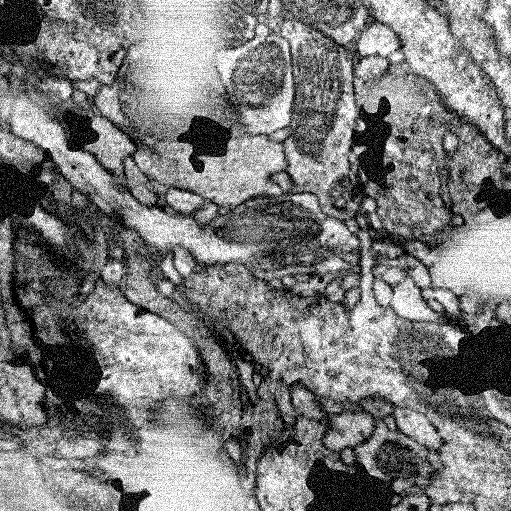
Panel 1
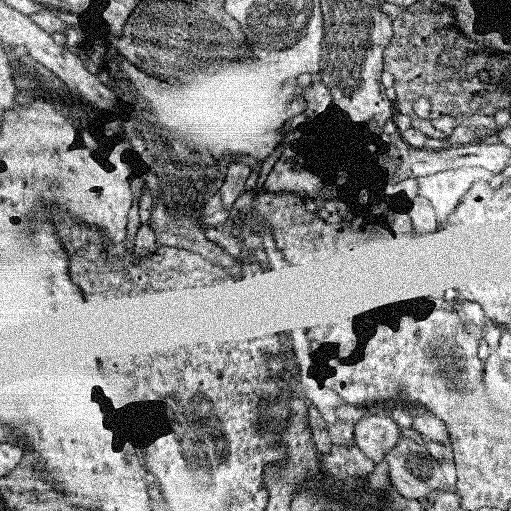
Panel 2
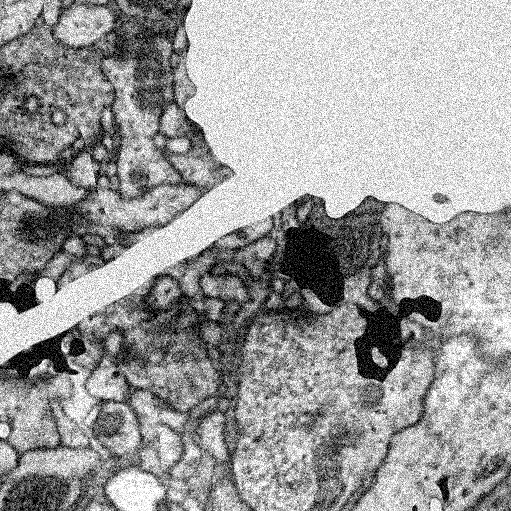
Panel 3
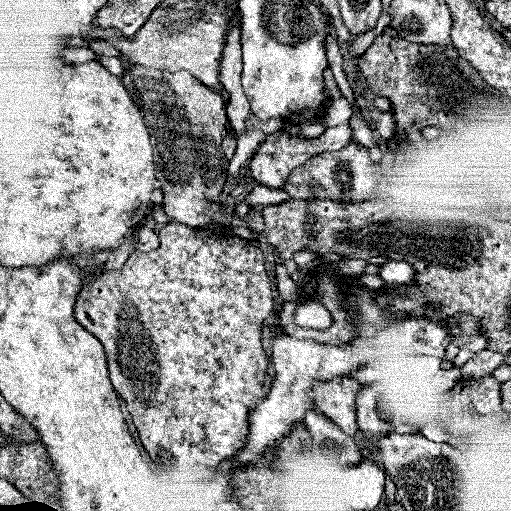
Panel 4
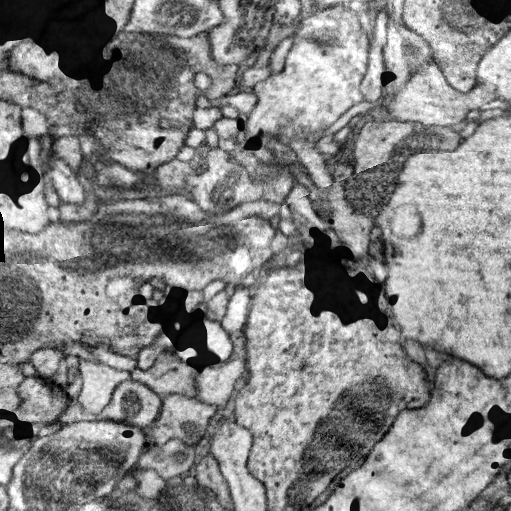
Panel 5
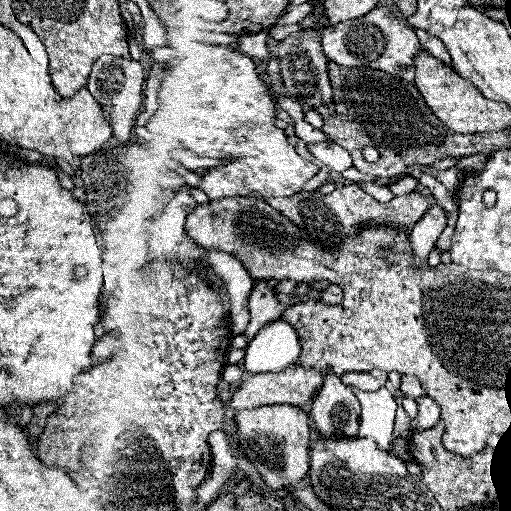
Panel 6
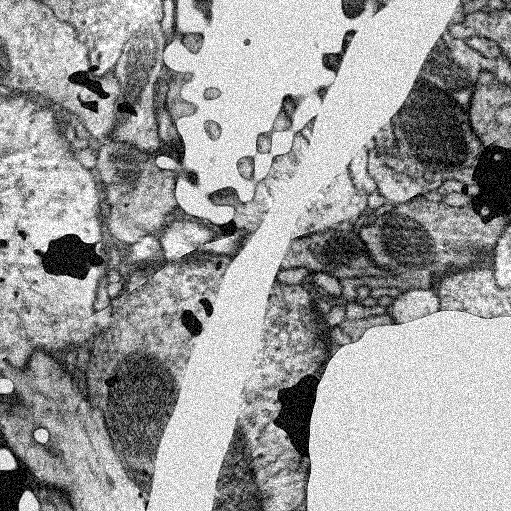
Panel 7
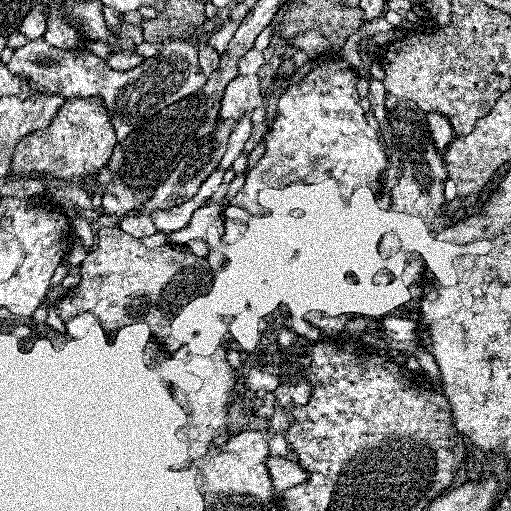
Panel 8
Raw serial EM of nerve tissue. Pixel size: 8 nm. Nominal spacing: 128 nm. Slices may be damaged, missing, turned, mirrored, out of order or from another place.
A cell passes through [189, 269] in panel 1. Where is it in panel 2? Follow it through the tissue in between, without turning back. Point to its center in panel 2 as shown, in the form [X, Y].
[234, 185]

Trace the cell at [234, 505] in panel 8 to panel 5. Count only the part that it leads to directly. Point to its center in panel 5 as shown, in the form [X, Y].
[181, 418]

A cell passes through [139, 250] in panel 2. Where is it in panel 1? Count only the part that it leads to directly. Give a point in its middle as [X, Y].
[113, 269]

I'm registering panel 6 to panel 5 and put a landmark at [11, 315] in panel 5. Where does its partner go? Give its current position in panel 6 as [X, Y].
[455, 339]

